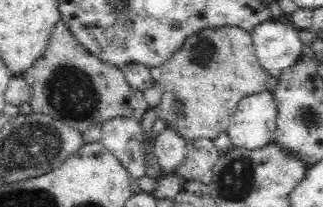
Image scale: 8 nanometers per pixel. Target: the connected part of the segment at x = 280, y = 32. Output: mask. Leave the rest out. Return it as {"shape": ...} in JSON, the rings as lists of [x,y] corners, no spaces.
{"shape":[[[273,19],[266,20],[250,34],[259,64],[269,76],[280,77],[282,71],[292,67],[303,54],[303,43],[290,24],[284,25]]]}

